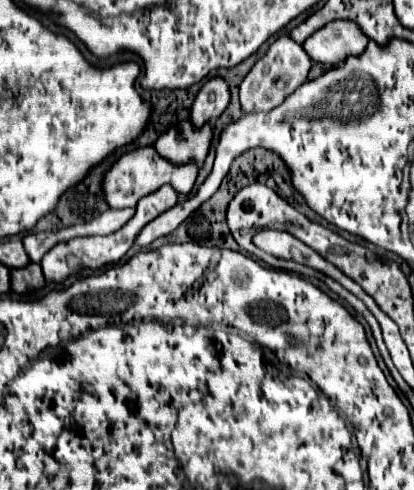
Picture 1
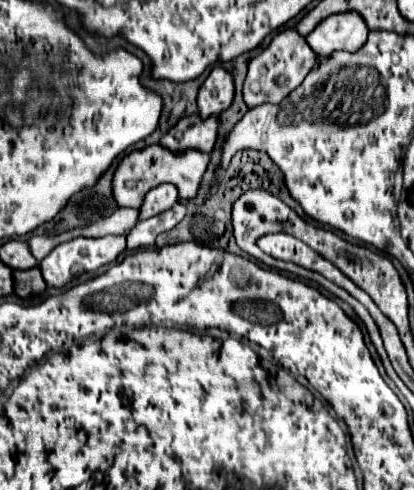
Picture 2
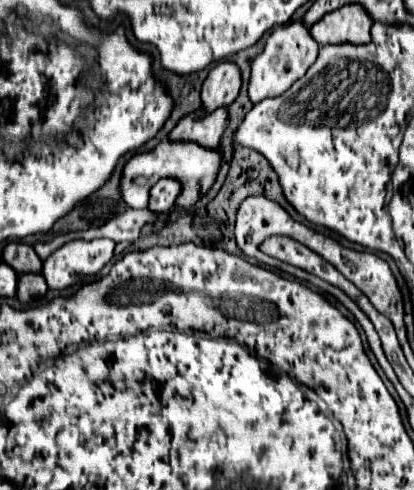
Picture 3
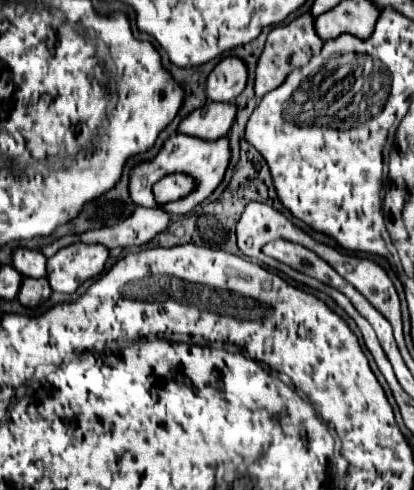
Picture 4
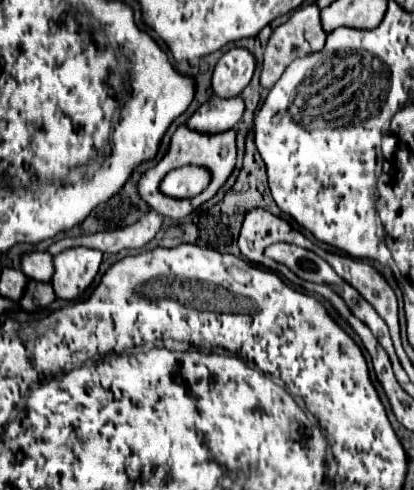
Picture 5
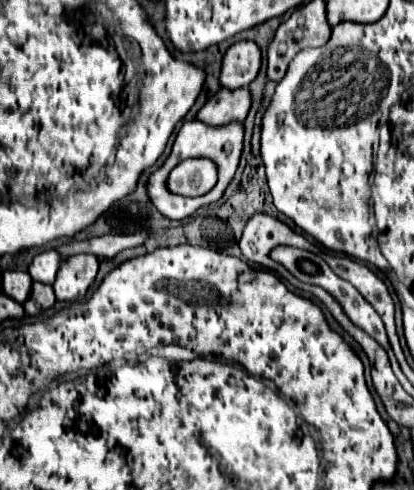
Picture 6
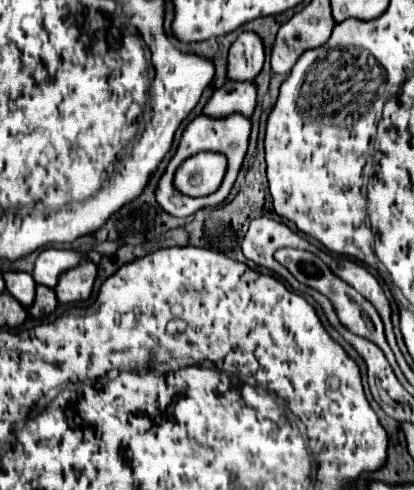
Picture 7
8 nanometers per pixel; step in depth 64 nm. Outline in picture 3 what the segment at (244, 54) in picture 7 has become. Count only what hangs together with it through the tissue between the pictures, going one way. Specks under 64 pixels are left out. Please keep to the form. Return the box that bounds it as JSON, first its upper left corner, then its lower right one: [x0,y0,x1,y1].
[202,62,242,112]

